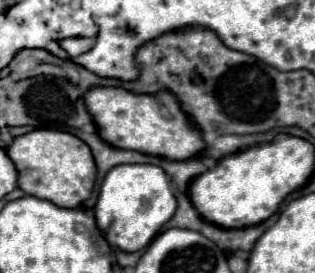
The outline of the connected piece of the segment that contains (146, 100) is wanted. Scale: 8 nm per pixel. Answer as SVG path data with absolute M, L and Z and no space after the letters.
M92 87L84 93L84 103L92 115L98 135L118 149L132 149L148 155L186 161L200 155L206 147L200 131L182 113L176 95L158 91L156 95L136 95L122 87Z

